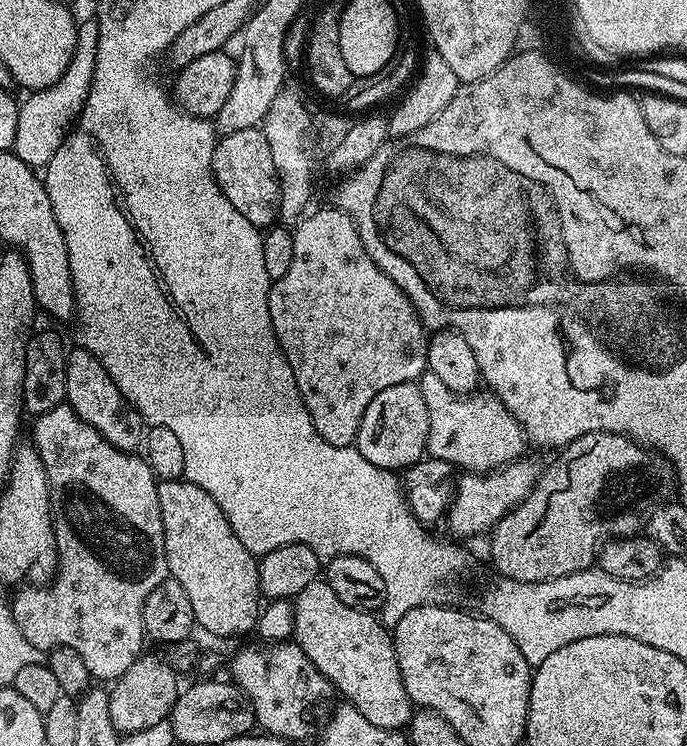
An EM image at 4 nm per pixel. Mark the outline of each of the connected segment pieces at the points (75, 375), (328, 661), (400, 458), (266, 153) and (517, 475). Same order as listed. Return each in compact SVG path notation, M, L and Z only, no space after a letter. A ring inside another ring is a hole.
M83 350L69 351L66 366L66 394L64 399L69 408L84 422L94 426L98 434L106 438L118 450L135 453L142 444L142 421L136 409L128 405L127 398L114 386L114 378L106 374L106 366L94 358L94 354Z
M320 578L314 583L310 583L309 586L306 586L306 589L302 590L300 595L293 599L293 608L295 610L295 630L292 635L294 642L299 645L300 649L303 650L303 653L310 659L310 662L313 662L315 668L318 669L320 673L325 674L327 680L332 684L333 689L339 695L341 693L343 695L341 697L347 703L352 703L358 712L365 715L374 726L385 726L386 722L388 722L389 727L397 730L407 727L409 721L412 720L414 705L412 699L410 699L408 693L406 693L406 686L402 681L402 674L398 667L397 652L396 647L393 645L391 631L387 627L384 628L383 624L377 619L378 616L370 612L359 611L354 607L347 606L347 604L338 598L338 594L334 593L333 588L330 587L328 582Z
M419 383L386 386L386 390L378 390L378 394L374 394L374 402L366 406L354 447L360 451L362 458L374 462L374 466L403 470L425 455L429 430L430 414L426 414L426 401L422 399Z
M259 127L250 130L234 130L234 134L223 134L216 141L214 158L212 159L212 173L228 201L234 205L234 210L247 218L255 228L267 230L280 220L280 178L274 166L270 145L266 134Z
M521 458L519 460L513 460L511 464L506 464L502 468L497 468L494 472L469 472L463 476L460 480L457 479L454 484L454 495L452 503L446 513L446 525L456 536L476 536L479 532L484 534L491 533L496 524L504 517L508 512L516 508L520 503L528 497L532 492L532 487L536 485L537 480L540 478L541 469L536 468L536 464L529 458Z

